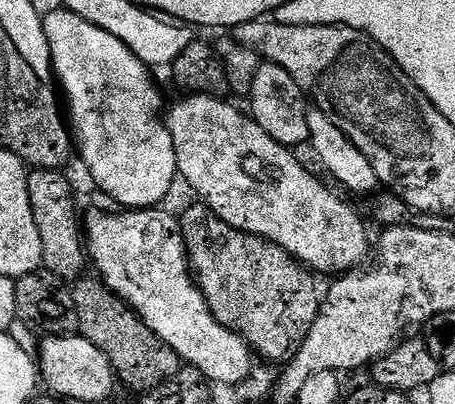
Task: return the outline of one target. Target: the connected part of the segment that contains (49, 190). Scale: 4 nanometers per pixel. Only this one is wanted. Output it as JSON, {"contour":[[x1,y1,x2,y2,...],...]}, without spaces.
{"contour":[[32,169,29,172,30,211,34,211,38,235,42,235,43,268,58,275,65,283,75,283,86,273,86,241,82,236,81,218,76,218,76,193,64,175,59,169]]}

